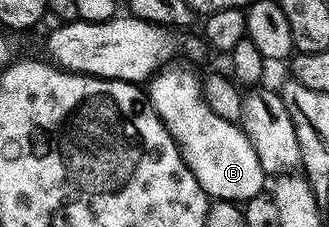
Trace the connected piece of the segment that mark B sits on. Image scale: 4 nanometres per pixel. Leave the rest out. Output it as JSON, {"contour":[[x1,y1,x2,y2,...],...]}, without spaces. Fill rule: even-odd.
{"contour":[[173,67,157,72,149,80,148,98,177,143,182,159,192,169,196,181,200,181,207,195,218,201,245,201,263,194,264,172,246,132,238,123,229,123,224,121,224,117,212,113,202,97,199,76,182,67]]}

